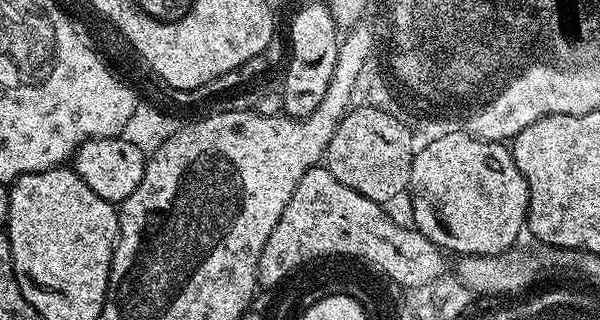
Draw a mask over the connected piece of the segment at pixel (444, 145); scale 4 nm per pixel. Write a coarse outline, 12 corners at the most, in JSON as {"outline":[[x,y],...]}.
{"outline":[[448,136],[415,164],[411,223],[499,256],[528,223],[509,145]]}

